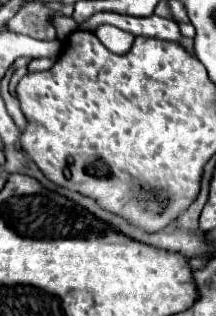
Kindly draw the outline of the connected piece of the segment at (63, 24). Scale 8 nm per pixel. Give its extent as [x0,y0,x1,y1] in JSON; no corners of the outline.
[50,16,79,38]

